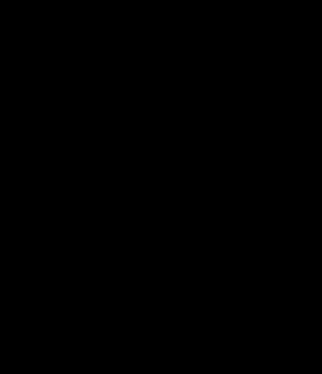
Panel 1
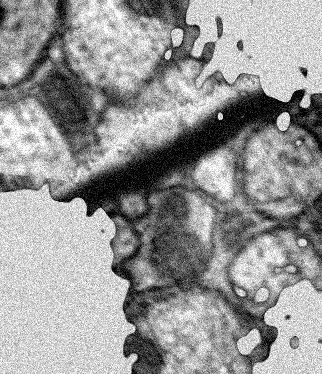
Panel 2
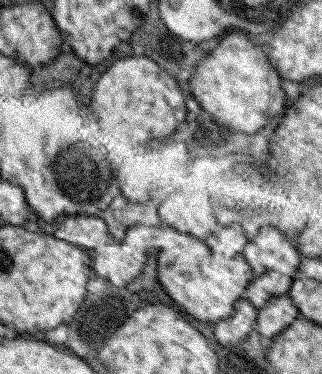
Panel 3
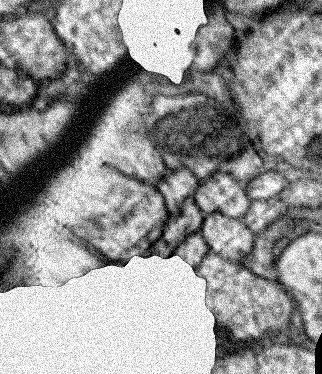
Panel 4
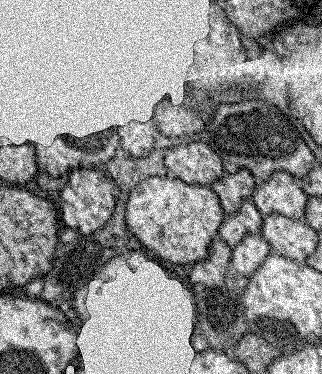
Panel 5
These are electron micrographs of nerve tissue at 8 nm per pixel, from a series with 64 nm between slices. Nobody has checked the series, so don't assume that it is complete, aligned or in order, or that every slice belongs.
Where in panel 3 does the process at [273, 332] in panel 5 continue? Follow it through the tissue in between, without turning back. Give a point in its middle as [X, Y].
[310, 365]

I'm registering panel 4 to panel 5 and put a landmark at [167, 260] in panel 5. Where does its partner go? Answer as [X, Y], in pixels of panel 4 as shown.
[109, 257]

